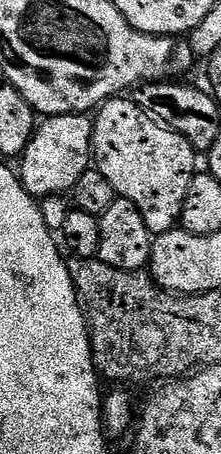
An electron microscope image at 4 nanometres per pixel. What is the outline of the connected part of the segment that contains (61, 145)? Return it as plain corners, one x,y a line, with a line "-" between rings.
65,114
63,117
47,117
35,128
33,137
20,156
21,187
31,198
69,194
74,184
91,168
91,124
89,116

